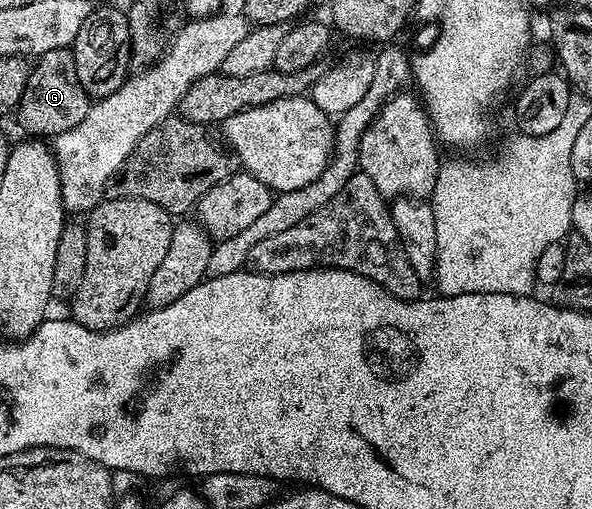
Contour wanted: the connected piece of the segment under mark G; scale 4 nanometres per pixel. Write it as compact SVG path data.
M58 48L41 54L30 65L24 93L19 99L19 124L31 138L54 138L73 130L85 114L89 114L92 97L88 96L81 78L77 78L77 62L71 48Z

